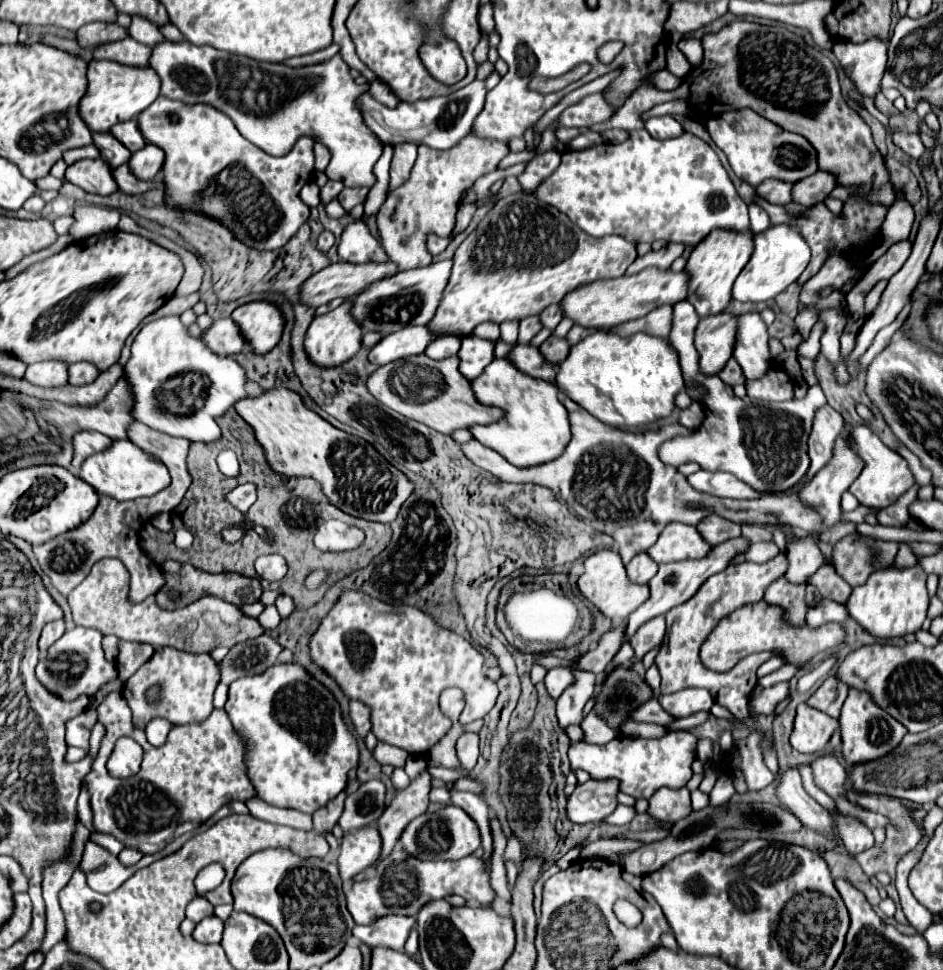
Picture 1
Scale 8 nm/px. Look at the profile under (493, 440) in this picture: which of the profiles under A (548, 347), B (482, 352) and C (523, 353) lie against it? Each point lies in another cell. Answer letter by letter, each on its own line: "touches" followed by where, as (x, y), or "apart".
A: apart
B: touches (483, 369)
C: touches (527, 374)

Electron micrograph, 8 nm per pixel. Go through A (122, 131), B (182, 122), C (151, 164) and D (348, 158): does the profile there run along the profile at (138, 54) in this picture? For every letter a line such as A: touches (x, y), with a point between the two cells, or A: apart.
A: apart
B: apart
C: apart
D: touches (150, 57)

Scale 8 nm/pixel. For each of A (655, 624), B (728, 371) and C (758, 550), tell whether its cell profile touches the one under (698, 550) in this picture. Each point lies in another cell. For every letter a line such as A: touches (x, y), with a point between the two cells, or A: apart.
A: apart
B: apart
C: apart

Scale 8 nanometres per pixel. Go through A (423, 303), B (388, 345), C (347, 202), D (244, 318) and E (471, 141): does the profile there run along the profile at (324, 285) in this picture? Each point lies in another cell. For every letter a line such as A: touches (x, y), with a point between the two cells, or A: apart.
A: touches (359, 290)
B: apart
C: apart
D: apart
E: touches (395, 264)

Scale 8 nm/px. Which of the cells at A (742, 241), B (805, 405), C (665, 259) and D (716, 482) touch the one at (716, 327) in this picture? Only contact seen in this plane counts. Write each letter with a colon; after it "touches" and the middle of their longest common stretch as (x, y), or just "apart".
A: touches (713, 315)
B: touches (697, 354)
C: apart
D: apart

